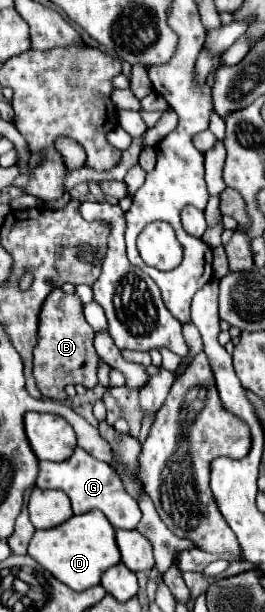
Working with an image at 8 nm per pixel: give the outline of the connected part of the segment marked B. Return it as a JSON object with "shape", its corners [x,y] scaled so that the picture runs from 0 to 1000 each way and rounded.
{"shape":[[[211,471],[174,487],[151,507],[143,565],[128,569],[128,618],[166,650],[242,657],[257,654],[242,641],[257,627],[309,627],[325,634],[355,634],[370,627],[362,608],[377,585],[347,559],[355,559],[355,539],[309,513],[309,493],[294,490],[294,484],[287,480],[249,484],[226,471]]]}

